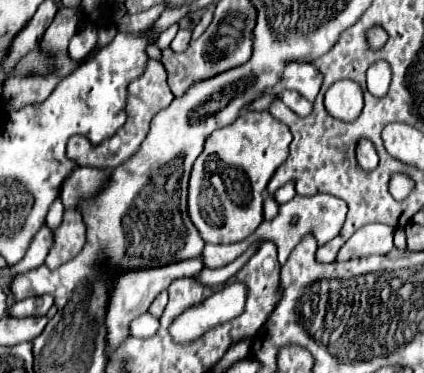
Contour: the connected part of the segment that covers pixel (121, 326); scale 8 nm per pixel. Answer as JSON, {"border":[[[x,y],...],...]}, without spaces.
{"border":[[[198,256],[198,258],[190,258],[190,260],[182,260],[182,262],[174,262],[174,264],[162,266],[162,268],[138,270],[138,272],[128,272],[126,276],[120,276],[116,280],[116,284],[114,284],[110,306],[108,306],[108,316],[106,316],[108,352],[112,352],[116,346],[120,346],[128,338],[128,324],[130,324],[130,320],[134,320],[136,316],[144,314],[156,294],[160,294],[162,290],[166,290],[172,280],[184,278],[184,276],[196,276],[196,274],[200,274],[202,268],[204,268],[202,256]]]}

